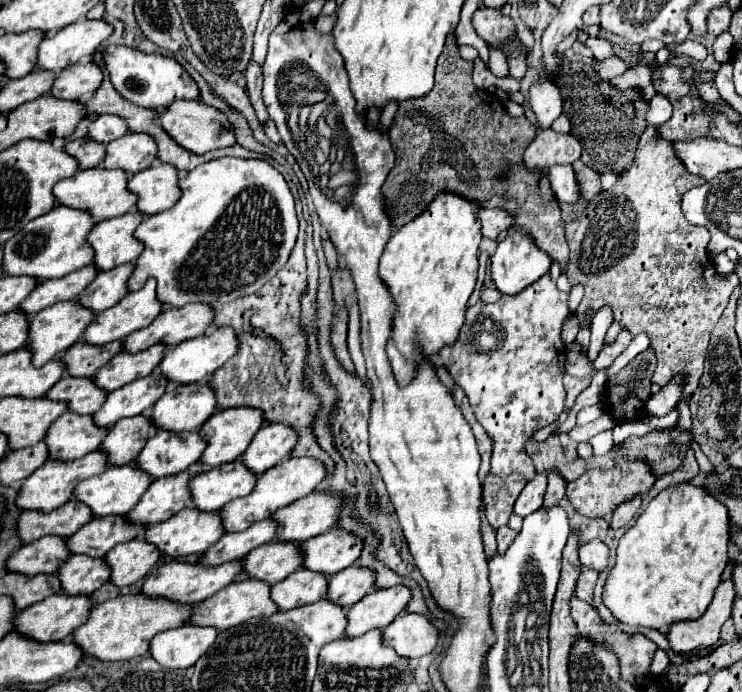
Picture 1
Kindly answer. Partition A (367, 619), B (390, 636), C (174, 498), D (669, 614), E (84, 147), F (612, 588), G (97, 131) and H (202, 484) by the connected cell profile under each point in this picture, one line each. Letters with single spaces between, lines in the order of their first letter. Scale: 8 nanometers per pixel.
A
B
C
D F
E
G
H

